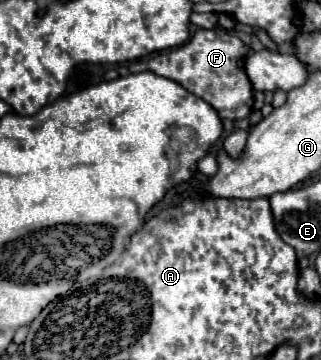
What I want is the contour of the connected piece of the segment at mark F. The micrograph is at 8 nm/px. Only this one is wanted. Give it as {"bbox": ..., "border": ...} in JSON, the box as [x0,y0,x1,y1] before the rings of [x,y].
{"bbox":[130,28,252,120],"border":[[[210,28],[210,30],[198,30],[192,38],[192,48],[190,46],[178,46],[168,52],[160,52],[152,58],[136,60],[130,64],[130,72],[154,72],[158,76],[170,78],[184,88],[192,88],[192,94],[200,96],[206,100],[218,114],[220,118],[230,118],[230,120],[240,120],[246,118],[252,112],[252,84],[244,70],[240,68],[240,60],[246,56],[246,48],[240,38],[230,36],[222,28]]]}

